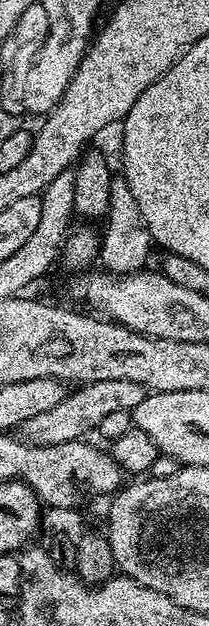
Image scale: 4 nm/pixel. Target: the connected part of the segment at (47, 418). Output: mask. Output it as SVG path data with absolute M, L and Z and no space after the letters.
M103 380L80 385L72 389L67 398L61 400L61 404L48 408L46 412L37 412L33 420L25 420L21 427L22 441L28 442L31 446L80 441L90 430L91 433L98 431L101 421L110 413L135 410L148 393L145 386L131 380Z

